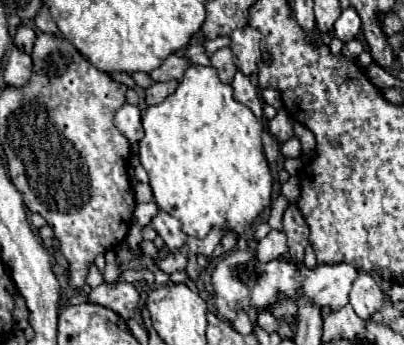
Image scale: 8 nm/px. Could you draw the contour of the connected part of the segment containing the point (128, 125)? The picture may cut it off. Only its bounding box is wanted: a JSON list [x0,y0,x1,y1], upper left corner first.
[115,103,143,143]

